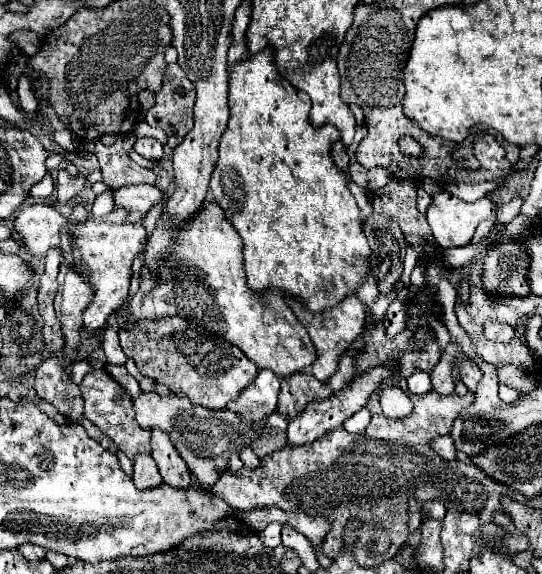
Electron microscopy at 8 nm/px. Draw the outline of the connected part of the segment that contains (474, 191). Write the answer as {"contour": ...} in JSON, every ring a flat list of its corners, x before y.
{"contour":[[480,182,480,184,448,184,448,190,458,196,460,200,466,200,466,202,474,202,482,196,486,196,488,192,494,192,498,190,500,184,496,182]]}

